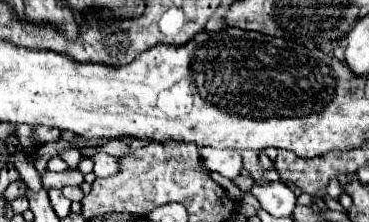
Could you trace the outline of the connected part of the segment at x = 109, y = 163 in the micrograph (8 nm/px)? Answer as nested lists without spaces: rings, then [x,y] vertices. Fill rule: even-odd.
[[[98,152],[92,156],[92,162],[94,162],[94,174],[100,176],[100,178],[106,178],[106,176],[112,176],[116,170],[118,170],[118,158],[116,156],[110,156],[106,152]]]

